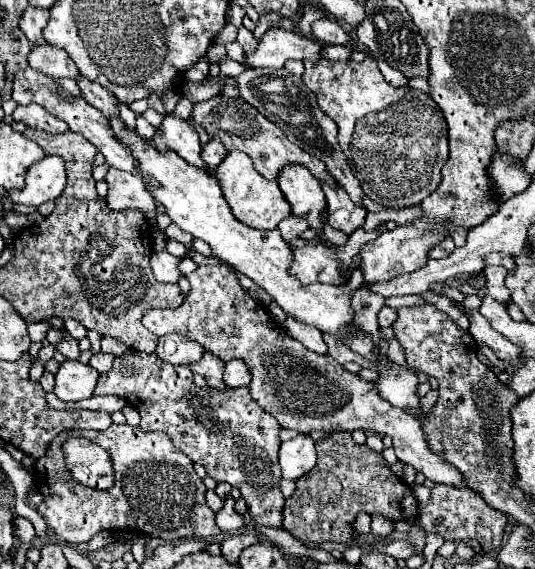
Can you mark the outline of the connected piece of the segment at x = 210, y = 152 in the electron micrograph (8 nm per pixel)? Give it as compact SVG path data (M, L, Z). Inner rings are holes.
M211 140L209 144L203 146L201 154L203 154L203 162L205 162L211 170L215 170L215 168L223 162L223 158L227 156L227 150L223 148L223 144L221 144L219 140Z

